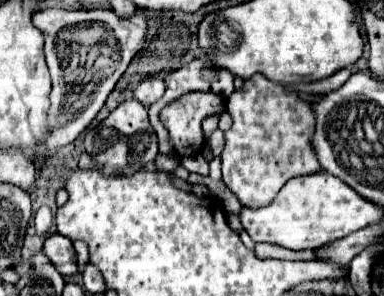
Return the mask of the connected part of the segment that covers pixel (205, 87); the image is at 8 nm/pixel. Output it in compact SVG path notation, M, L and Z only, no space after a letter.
M195 59L175 71L171 71L165 77L165 95L161 97L161 101L157 101L149 111L151 111L151 125L157 125L157 113L171 101L179 99L185 93L193 93L193 91L207 91L207 93L215 93L221 95L223 99L227 99L233 93L233 75L229 75L229 71L219 69L217 65L213 65L207 59Z

